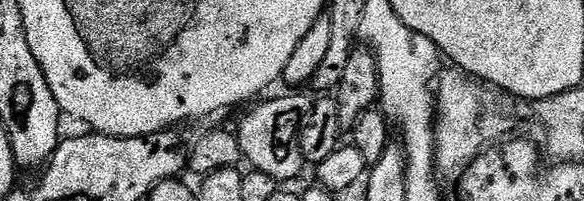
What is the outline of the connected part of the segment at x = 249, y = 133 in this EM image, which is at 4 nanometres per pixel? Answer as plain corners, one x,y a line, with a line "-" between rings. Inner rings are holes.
300,94
288,95
292,96
280,96
277,100
265,99
263,102
260,102
265,102
265,104
257,103
255,105
257,108
254,109
253,112
248,112
241,118
240,129
238,129
241,157
243,157
245,161
249,160
249,162
252,163
249,165
251,165
255,171
261,172
262,174
270,174
270,178
274,178
278,182
296,180
300,176
300,171
305,171
304,155
300,149
300,131
306,122
306,118
310,118
314,103
313,97
296,96

